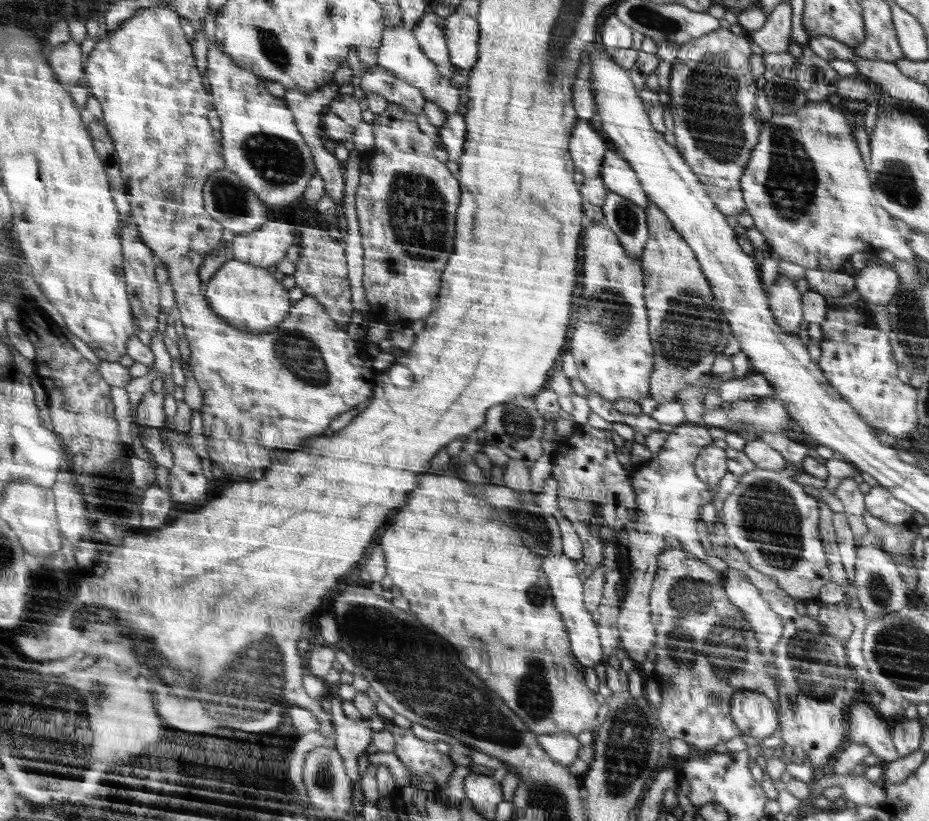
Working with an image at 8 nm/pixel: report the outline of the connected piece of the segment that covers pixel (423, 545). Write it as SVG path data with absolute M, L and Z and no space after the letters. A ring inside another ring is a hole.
M436 474L420 476L420 486L412 492L412 502L408 502L408 506L404 506L404 510L398 510L396 514L398 516L394 516L392 522L384 528L384 534L380 536L380 546L386 552L384 556L386 556L388 576L402 590L402 594L406 594L404 598L410 602L410 610L420 618L420 622L436 630L436 634L440 634L442 638L448 638L448 642L452 642L460 650L460 660L464 662L464 666L476 670L476 674L480 674L480 678L484 678L484 682L488 682L488 686L496 690L503 702L507 703L507 706L519 716L534 735L570 734L578 737L584 731L593 731L594 720L597 720L598 702L594 700L590 687L584 684L582 664L578 664L578 659L570 654L572 642L568 635L568 627L555 606L550 583L546 582L543 557L537 555L527 545L522 546L523 537L516 534L512 528L508 528L498 518L494 508L474 494L472 483L468 484L468 481L464 482L454 476L436 476Z

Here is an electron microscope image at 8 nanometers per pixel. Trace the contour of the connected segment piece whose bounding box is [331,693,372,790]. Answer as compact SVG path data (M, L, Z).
M339 694L331 696L333 732L335 749L344 761L345 773L352 778L352 790L356 788L356 780L361 777L358 772L358 757L365 753L372 741L370 722L352 722L342 710L342 699Z

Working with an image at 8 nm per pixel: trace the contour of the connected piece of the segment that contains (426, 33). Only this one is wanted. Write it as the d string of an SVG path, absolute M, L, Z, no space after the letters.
M425 13L412 30L424 53L438 65L438 70L452 76L456 68L447 47L446 20L436 13Z

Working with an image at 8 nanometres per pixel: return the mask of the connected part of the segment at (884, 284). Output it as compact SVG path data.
M873 260L872 264L858 271L855 277L855 290L866 304L887 305L895 297L902 280L889 264Z

